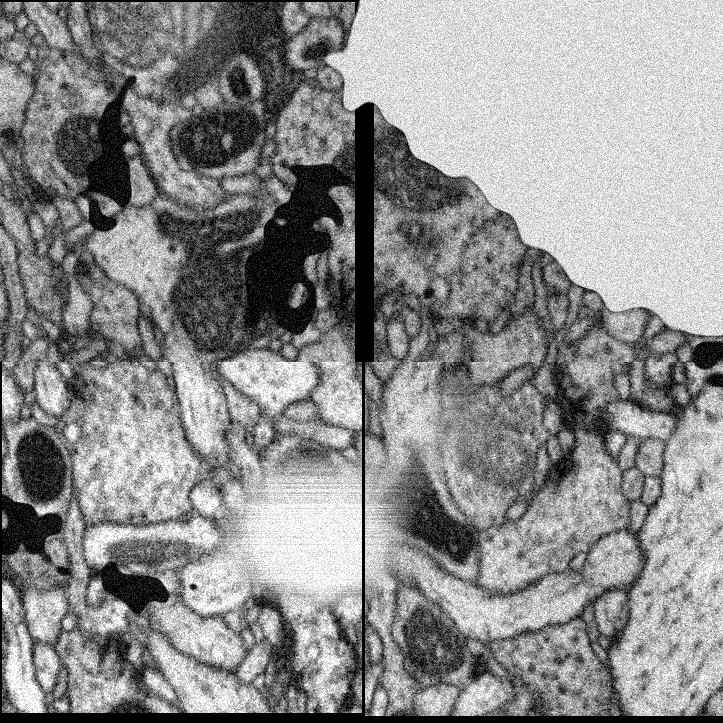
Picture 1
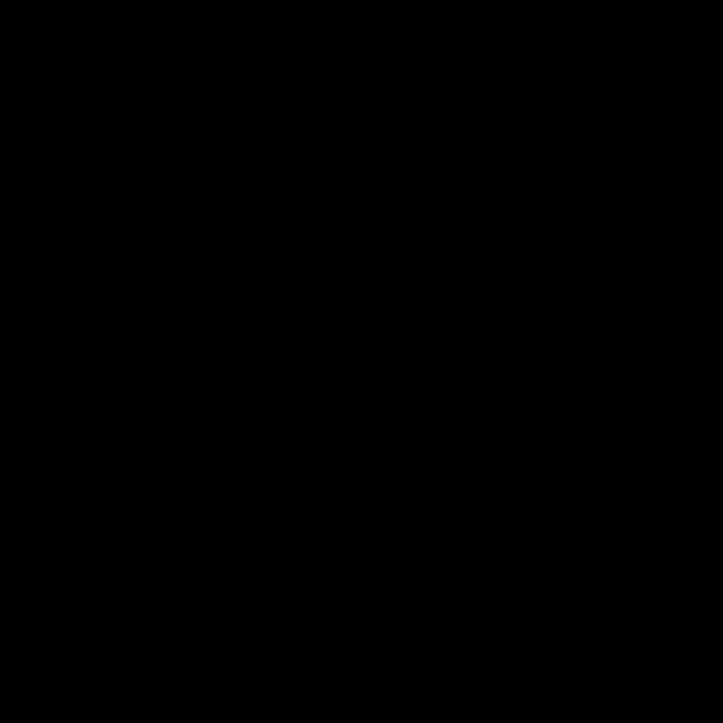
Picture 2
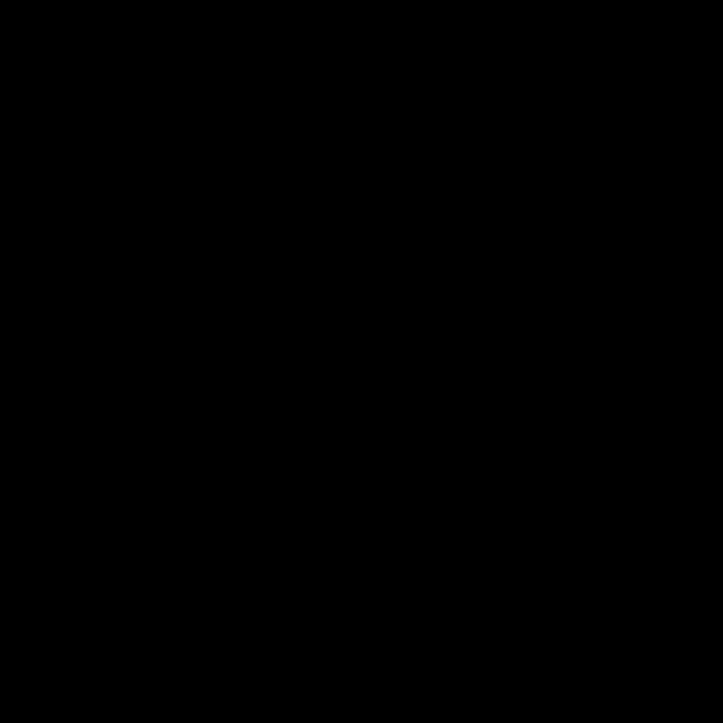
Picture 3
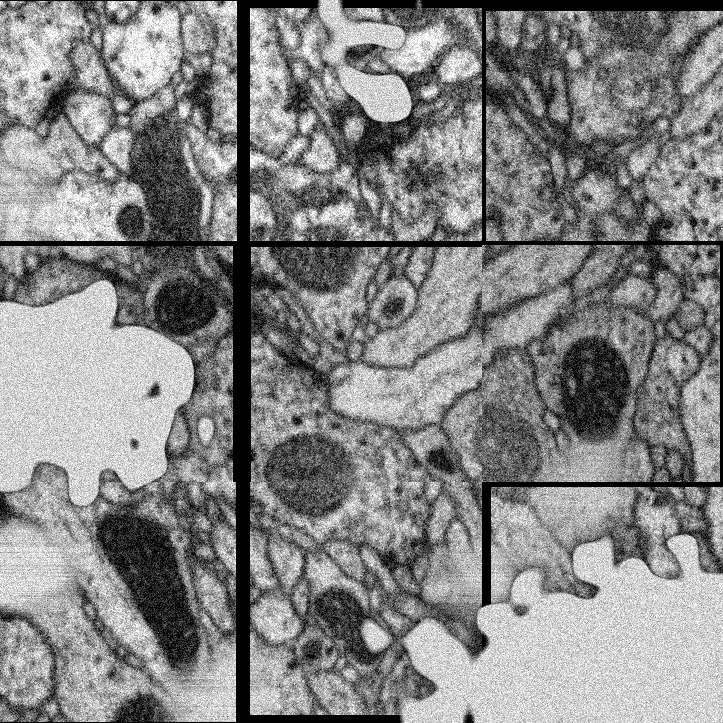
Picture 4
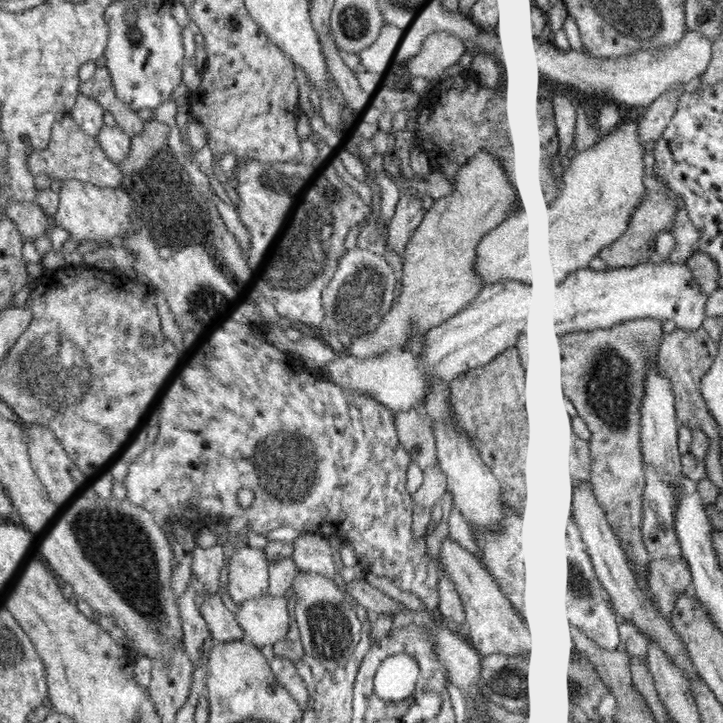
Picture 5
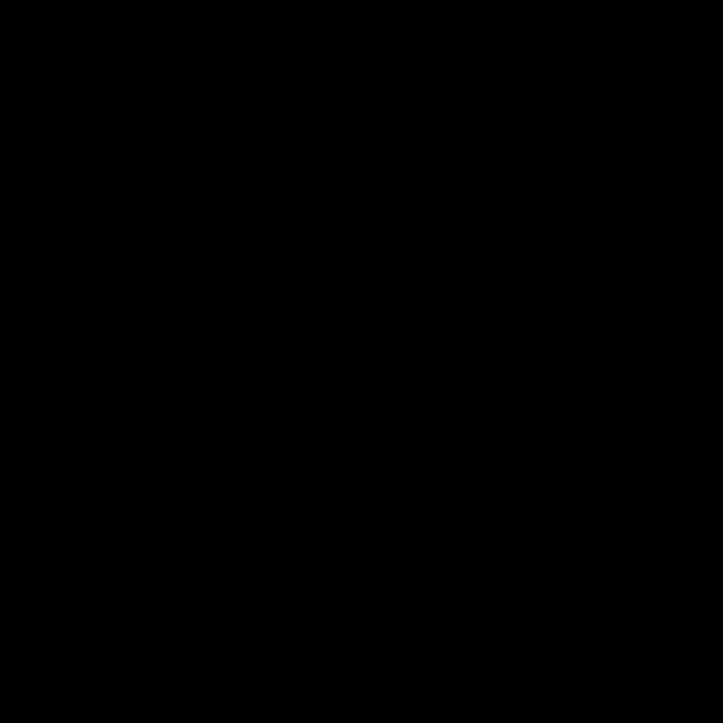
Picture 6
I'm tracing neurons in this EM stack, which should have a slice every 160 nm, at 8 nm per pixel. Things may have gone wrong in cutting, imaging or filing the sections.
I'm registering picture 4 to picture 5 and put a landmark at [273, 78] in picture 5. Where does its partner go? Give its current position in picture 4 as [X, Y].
[283, 77]

